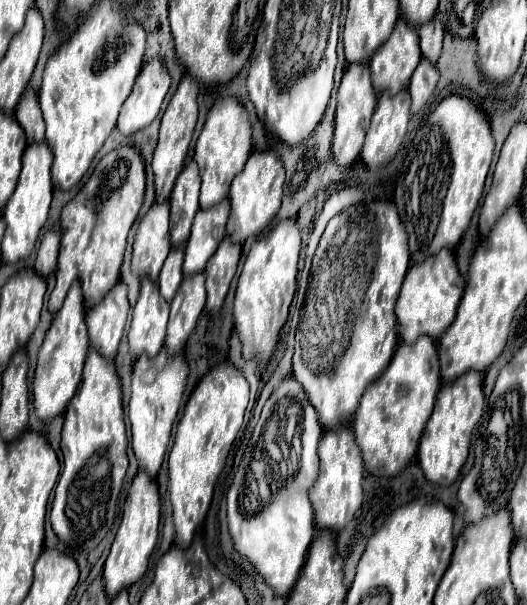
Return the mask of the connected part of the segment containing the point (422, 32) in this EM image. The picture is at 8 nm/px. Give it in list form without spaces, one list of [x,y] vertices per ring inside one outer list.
[[[435,16],[431,22],[419,26],[419,38],[421,38],[421,54],[429,62],[437,62],[441,54],[441,42],[443,42],[443,22]]]

